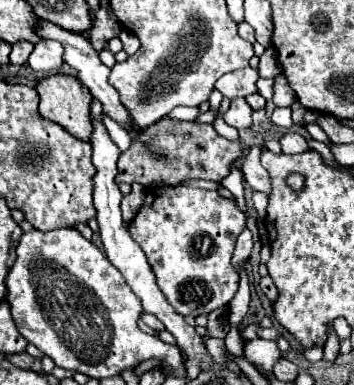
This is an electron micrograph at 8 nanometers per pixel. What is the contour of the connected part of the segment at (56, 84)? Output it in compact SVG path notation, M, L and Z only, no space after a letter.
M53 74L37 82L41 96L39 114L51 122L57 122L71 136L91 142L93 124L89 116L91 100L89 92L71 76Z

